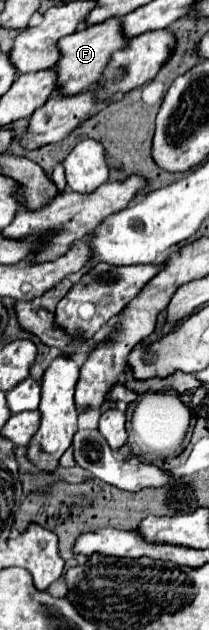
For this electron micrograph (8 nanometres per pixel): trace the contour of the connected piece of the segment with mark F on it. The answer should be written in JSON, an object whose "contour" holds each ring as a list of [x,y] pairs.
{"contour":[[[109,18],[97,26],[87,26],[85,30],[79,30],[59,40],[57,44],[59,60],[55,62],[55,68],[57,68],[57,92],[61,96],[81,94],[83,90],[89,90],[91,84],[97,82],[97,78],[101,78],[103,68],[109,62],[109,54],[121,50],[121,46],[127,46],[129,38],[125,38],[119,32],[121,32],[121,20]]]}

